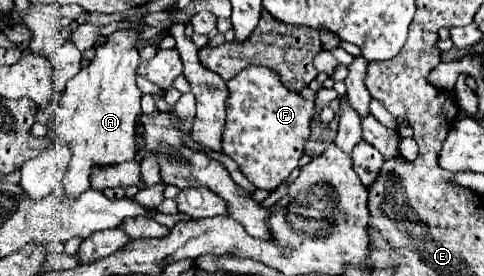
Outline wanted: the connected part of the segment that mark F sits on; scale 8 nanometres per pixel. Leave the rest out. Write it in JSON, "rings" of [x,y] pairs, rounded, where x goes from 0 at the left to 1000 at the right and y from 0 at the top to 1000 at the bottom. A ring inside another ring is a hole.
{"rings":[[[510,239],[469,304],[469,435],[457,493],[457,551],[494,594],[494,616],[539,688],[572,681],[634,551],[651,377],[593,326],[572,261],[552,239]],[[552,261],[552,297],[548,297]]]}

